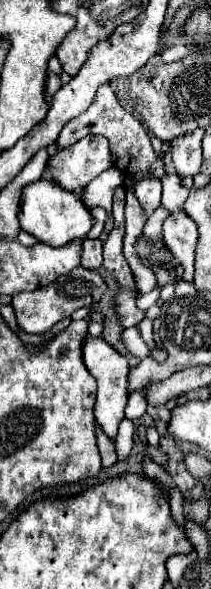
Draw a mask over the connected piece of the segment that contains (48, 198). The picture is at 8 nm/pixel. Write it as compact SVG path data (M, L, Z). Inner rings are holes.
M36 180L34 184L22 188L18 220L24 232L48 246L64 246L72 238L84 238L92 228L92 216L88 208L84 208L80 198L76 198L72 192L66 192L64 188L58 188L58 184L48 180Z

